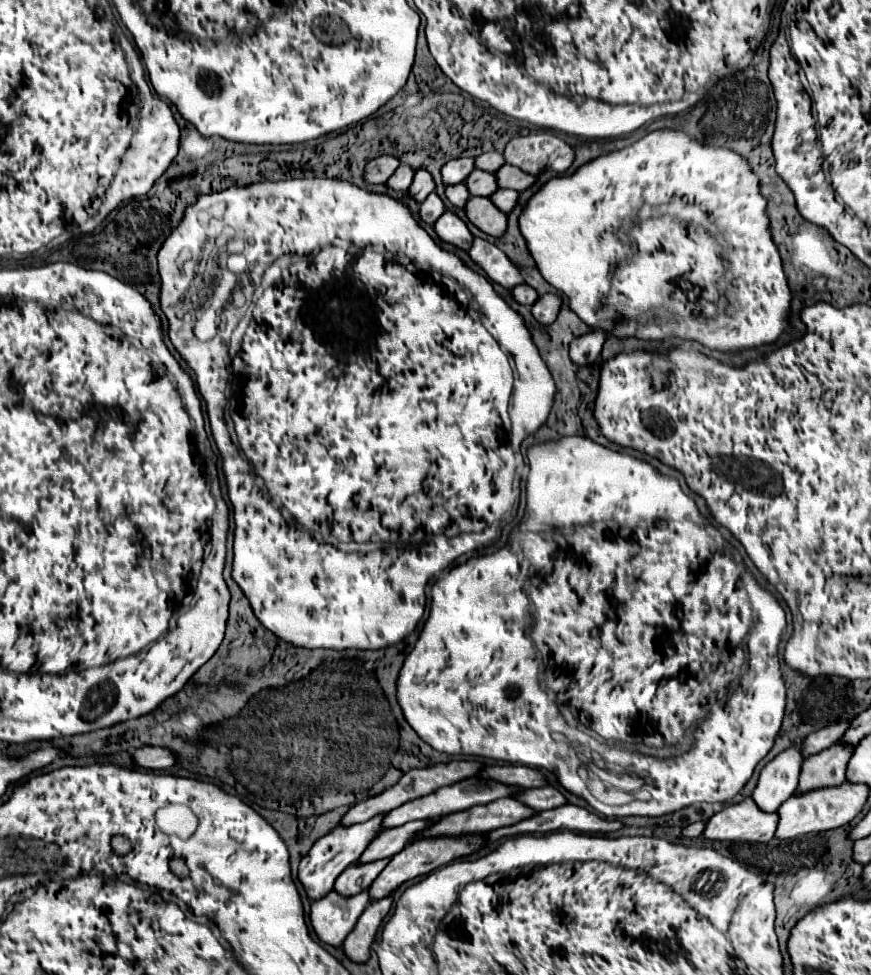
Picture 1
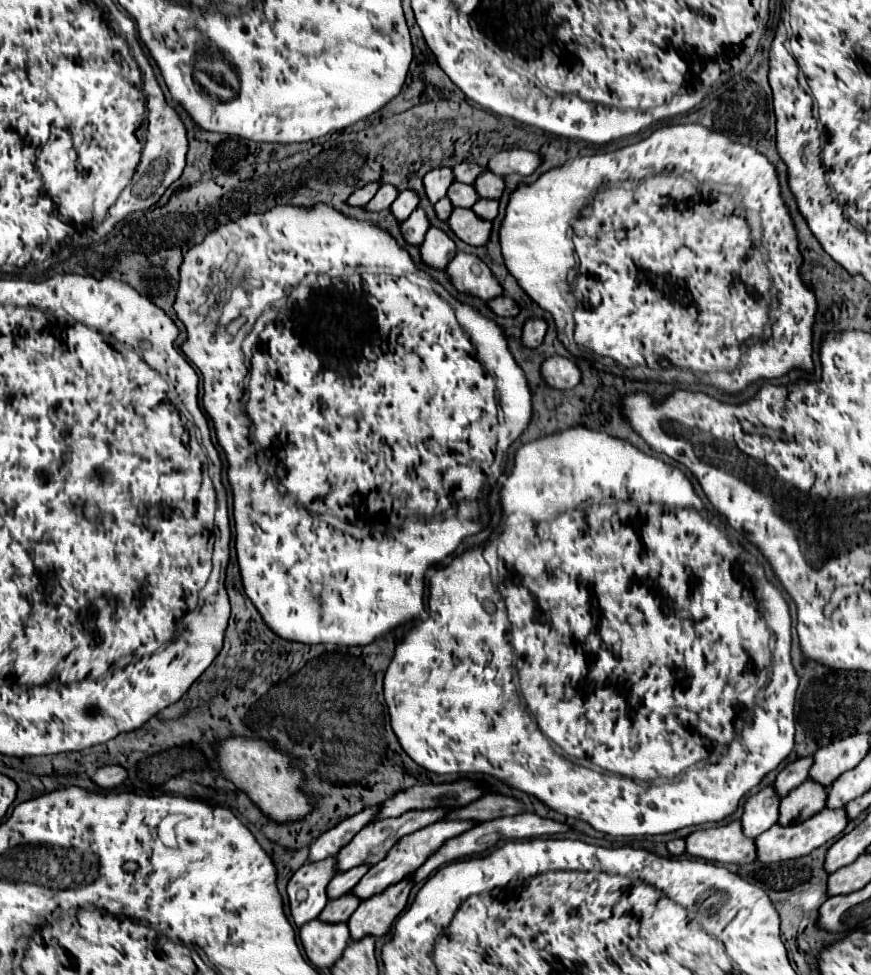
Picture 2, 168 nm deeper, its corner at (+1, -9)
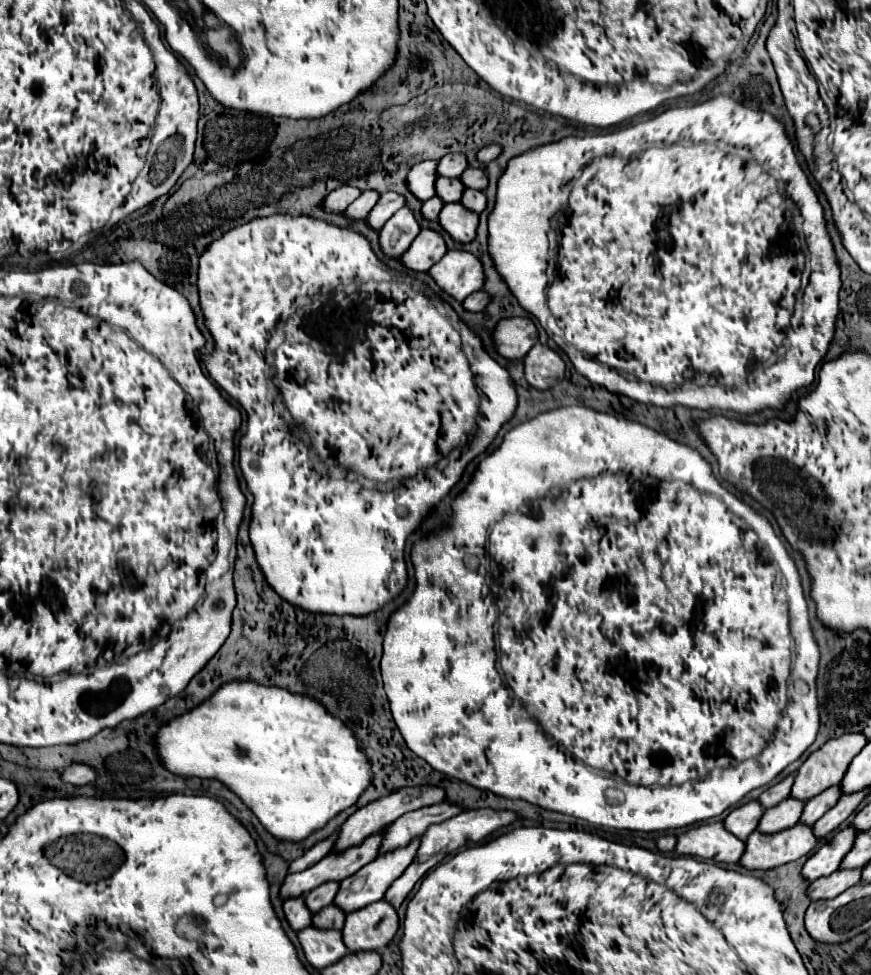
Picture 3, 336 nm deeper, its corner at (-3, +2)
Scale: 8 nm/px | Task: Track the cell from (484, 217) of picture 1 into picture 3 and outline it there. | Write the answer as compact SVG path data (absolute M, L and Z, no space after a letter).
M456 202L456 204L444 204L440 216L438 216L442 228L458 242L472 242L476 238L476 230L478 230L478 214L468 212L468 208L464 208L464 204Z

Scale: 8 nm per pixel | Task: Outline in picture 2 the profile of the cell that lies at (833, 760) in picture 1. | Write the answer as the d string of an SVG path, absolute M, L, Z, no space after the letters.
M806 779L800 787L796 787L796 791L790 791L790 795L786 795L780 801L778 825L786 827L810 819L812 815L824 809L824 795L826 795L824 787L820 785L816 787L814 781Z

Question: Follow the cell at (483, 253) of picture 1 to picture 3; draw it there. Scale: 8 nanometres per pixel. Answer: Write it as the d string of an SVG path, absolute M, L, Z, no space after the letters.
M450 250L430 268L432 278L456 300L464 300L484 288L484 268L480 258L466 250Z

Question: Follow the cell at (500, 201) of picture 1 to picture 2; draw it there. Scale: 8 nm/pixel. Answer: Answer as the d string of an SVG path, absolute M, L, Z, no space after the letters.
M478 199L478 201L474 203L472 211L474 211L480 219L492 221L492 219L498 215L498 201L492 201L492 199Z

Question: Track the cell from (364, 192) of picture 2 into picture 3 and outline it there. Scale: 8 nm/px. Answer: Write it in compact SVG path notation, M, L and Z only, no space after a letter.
M340 186L336 190L332 190L328 194L328 198L324 200L324 206L330 210L330 212L342 212L346 210L362 192L358 188L352 188L352 186Z

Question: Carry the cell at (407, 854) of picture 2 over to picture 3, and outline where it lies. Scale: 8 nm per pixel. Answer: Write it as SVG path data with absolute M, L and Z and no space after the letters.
M420 838L412 840L408 848L398 848L396 852L386 852L378 856L370 864L362 866L356 874L344 878L340 882L340 890L334 898L334 904L340 906L346 914L356 908L364 908L376 900L384 898L388 884L408 868L412 856L416 856L416 848L420 846Z

